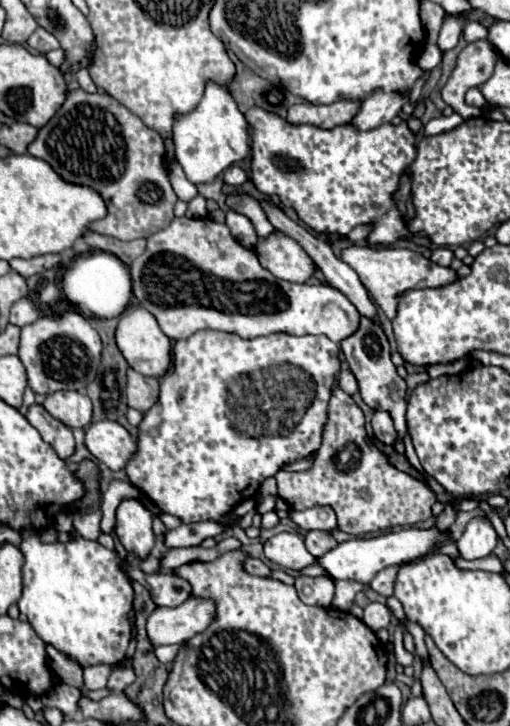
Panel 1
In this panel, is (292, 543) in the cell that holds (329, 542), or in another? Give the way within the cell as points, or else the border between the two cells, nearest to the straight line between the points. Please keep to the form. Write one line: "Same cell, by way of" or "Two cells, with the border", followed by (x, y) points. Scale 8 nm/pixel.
Two cells, with the border (302, 534), (304, 544), (306, 545), (308, 552), (316, 556), (316, 558), (318, 559)

